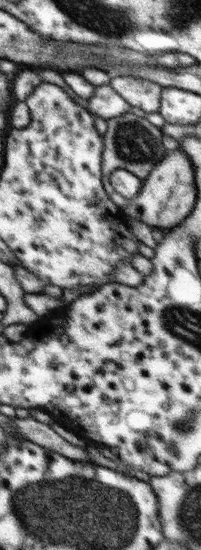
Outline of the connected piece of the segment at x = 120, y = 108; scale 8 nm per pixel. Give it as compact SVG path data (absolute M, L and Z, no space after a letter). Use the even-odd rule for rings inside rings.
M110 85L96 86L93 97L83 104L91 115L103 117L105 120L125 115L132 107Z

